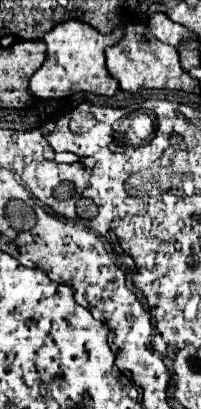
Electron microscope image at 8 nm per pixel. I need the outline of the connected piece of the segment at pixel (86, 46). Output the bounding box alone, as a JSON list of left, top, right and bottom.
[29,20,121,98]

